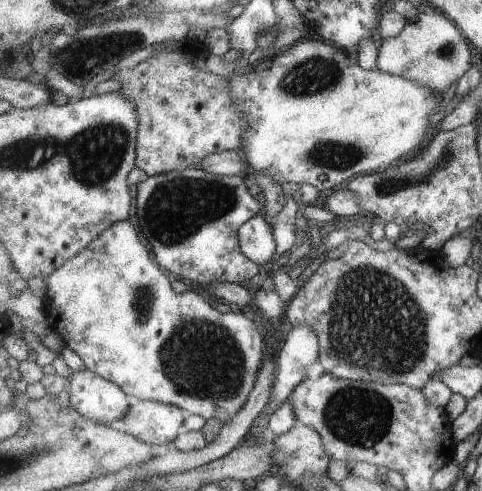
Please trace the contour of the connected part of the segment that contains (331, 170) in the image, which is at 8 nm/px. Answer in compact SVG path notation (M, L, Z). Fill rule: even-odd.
M310 37L293 47L279 51L260 65L256 64L254 69L248 71L247 74L234 73L228 82L228 90L230 90L232 98L236 99L238 108L250 120L250 126L248 126L248 132L246 132L246 138L244 138L244 148L242 148L242 152L247 154L248 164L250 164L249 173L247 174L253 177L256 172L264 172L264 174L274 176L280 186L288 182L308 184L314 186L321 194L336 191L338 188L345 186L354 177L382 172L382 170L386 170L391 165L399 164L405 159L414 158L416 154L420 154L439 131L438 126L435 127L430 122L430 116L440 110L440 102L442 102L443 95L442 92L436 92L436 90L432 90L432 88L428 88L428 86L424 86L420 82L414 82L414 80L384 74L384 71L380 70L376 72L366 70L359 64L352 62L352 59L348 58L348 54L340 50L338 46L324 44L323 39L319 37Z

